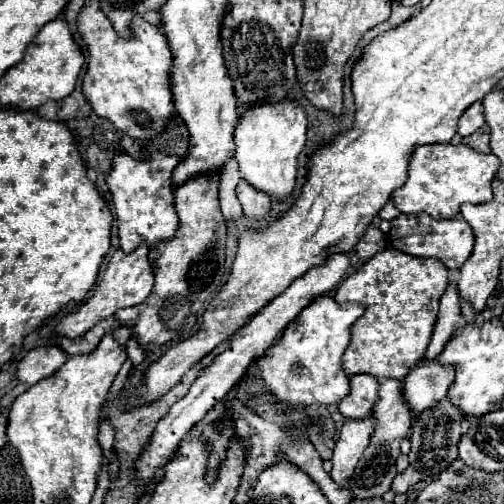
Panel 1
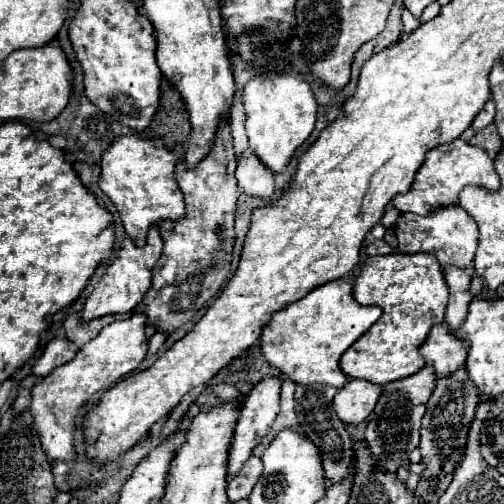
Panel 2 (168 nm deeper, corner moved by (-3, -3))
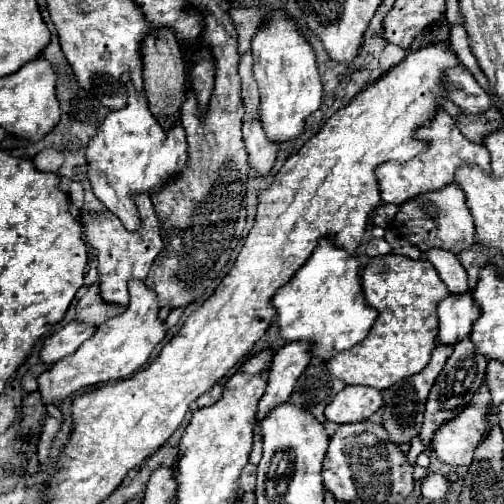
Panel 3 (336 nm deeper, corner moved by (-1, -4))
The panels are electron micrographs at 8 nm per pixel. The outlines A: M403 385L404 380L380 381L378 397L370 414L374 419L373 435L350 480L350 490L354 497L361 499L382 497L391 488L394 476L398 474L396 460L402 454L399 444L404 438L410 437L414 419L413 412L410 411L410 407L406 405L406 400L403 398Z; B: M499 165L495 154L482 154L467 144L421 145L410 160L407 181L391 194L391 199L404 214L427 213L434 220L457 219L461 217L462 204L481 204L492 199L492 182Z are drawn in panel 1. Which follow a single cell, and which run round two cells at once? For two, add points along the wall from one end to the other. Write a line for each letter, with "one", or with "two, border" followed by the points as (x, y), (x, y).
A: one
B: one

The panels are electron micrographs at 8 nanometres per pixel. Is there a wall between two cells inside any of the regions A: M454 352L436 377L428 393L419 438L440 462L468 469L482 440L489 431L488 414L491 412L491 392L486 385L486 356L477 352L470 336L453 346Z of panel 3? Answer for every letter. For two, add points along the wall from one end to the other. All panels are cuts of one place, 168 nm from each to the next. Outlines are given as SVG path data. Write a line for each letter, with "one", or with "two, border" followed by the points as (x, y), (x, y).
A: two, border (484, 381), (465, 407), (433, 434), (430, 449)

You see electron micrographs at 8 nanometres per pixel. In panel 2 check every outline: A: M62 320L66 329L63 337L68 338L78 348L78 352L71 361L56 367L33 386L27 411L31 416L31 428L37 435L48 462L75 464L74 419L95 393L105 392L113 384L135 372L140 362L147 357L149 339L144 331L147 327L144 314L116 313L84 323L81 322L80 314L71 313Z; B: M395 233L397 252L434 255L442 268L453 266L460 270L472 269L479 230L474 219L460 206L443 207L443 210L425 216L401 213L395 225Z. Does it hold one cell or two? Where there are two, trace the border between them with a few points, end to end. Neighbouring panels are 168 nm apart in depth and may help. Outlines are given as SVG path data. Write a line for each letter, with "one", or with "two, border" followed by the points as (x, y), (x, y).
A: two, border (131, 316), (117, 319), (104, 326), (97, 335), (78, 350)
B: one

